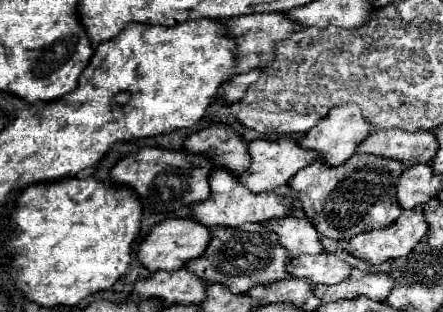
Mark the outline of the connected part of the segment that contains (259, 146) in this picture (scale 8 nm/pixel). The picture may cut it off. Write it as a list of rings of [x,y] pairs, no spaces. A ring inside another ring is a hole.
[[[280,137],[278,141],[268,141],[268,139],[256,139],[248,145],[248,155],[250,155],[250,167],[238,175],[238,181],[250,189],[252,193],[264,193],[264,191],[274,191],[282,185],[286,185],[294,173],[298,173],[300,169],[308,167],[318,153],[314,151],[306,151],[302,149],[296,141],[288,139],[288,137]]]

